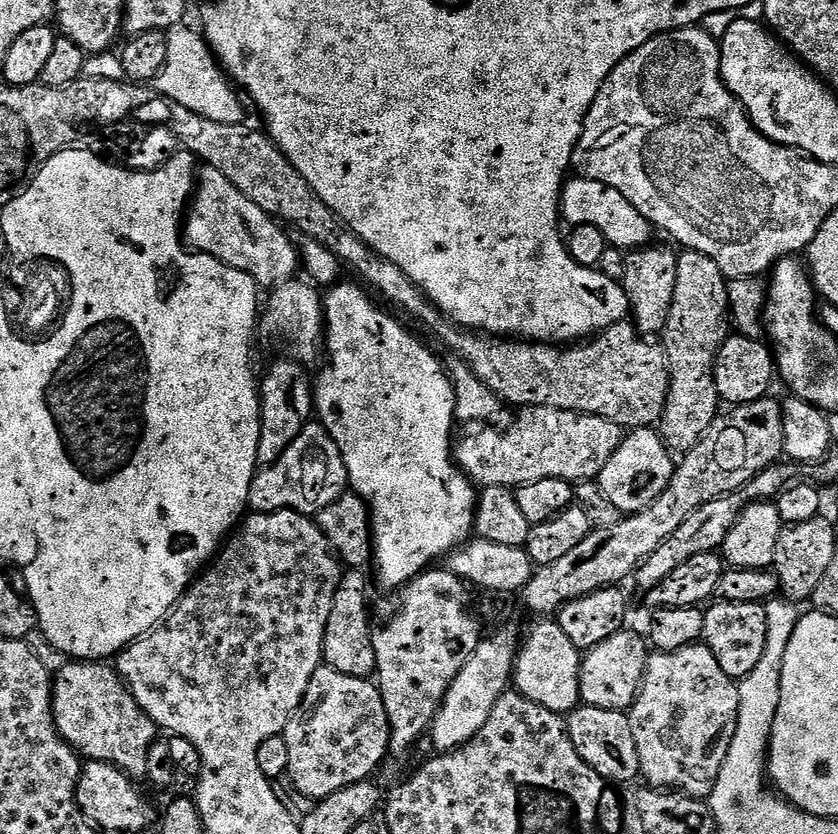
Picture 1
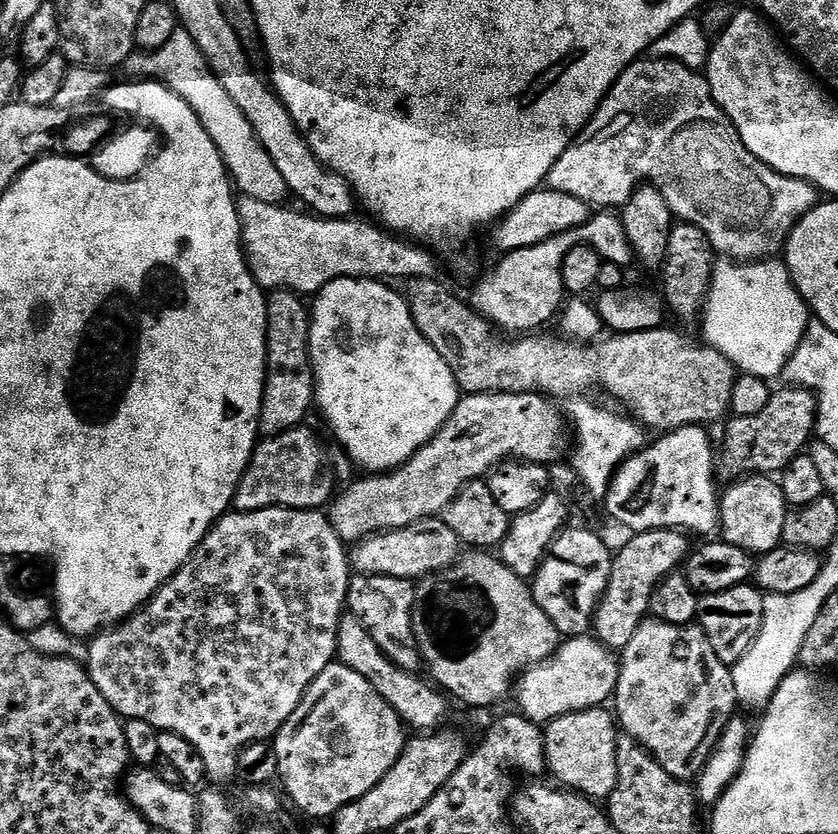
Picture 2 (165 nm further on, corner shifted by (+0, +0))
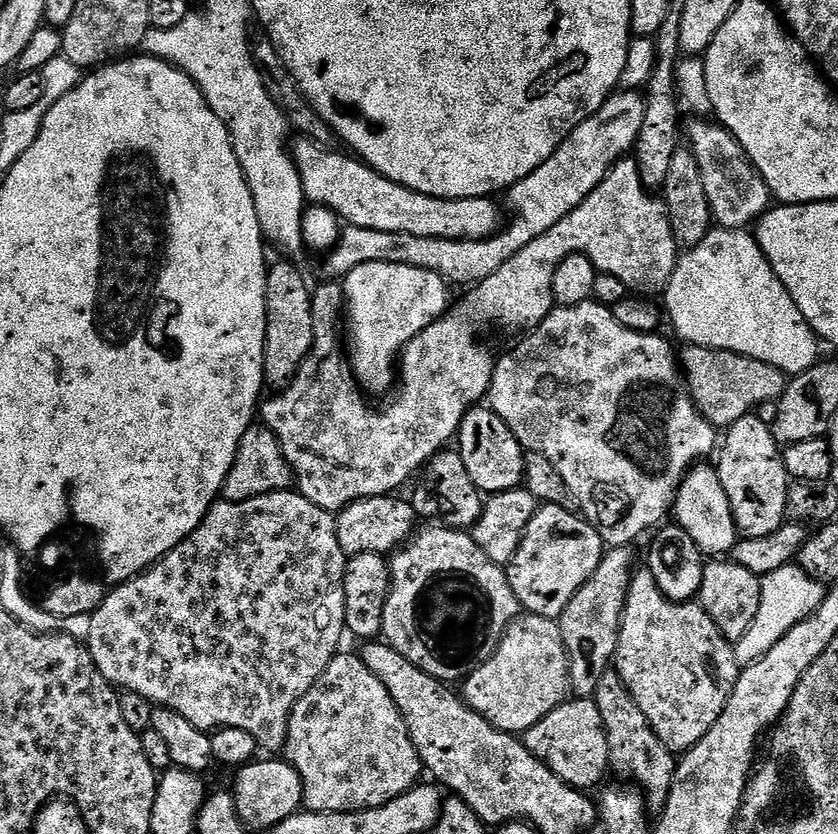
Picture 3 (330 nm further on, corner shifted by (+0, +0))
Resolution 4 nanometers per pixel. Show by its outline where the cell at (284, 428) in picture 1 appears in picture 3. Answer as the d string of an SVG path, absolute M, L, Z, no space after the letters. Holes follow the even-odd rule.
M273 263L266 282L266 346L264 347L264 378L273 389L283 390L298 374L304 360L312 352L314 342L313 289L308 280L292 264Z

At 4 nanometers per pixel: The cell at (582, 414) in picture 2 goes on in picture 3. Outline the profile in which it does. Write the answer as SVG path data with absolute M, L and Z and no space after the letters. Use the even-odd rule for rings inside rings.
M595 299L569 308L553 307L550 315L525 336L528 337L513 352L506 353L504 357L501 355L497 359L492 385L488 387L487 403L492 411L498 414L498 418L502 418L506 426L510 426L514 438L518 438L523 448L529 453L537 452L538 455L545 456L552 463L551 471L562 476L562 481L569 487L570 494L580 503L580 512L584 519L600 529L600 537L605 545L614 548L631 545L633 543L631 540L638 539L643 532L651 533L661 523L659 520L667 512L669 515L673 511L676 491L684 481L684 475L697 464L707 461L708 455L712 451L713 455L718 448L717 429L713 428L712 423L699 412L692 395L688 393L688 386L678 363L677 349L672 349L671 342L663 340L656 332L639 332L627 328L618 320L615 311L609 305L601 304Z

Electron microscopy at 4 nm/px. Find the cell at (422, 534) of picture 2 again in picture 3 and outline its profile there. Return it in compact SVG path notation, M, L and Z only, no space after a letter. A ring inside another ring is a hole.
M399 495L371 496L346 505L336 516L336 533L345 556L358 554L392 554L413 539L418 517L412 509L411 499L399 500Z

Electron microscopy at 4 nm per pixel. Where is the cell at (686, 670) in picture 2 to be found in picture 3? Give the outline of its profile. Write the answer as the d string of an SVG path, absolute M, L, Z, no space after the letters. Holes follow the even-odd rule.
M640 571L633 575L626 598L614 668L630 690L634 702L638 702L642 714L646 714L654 734L658 734L660 741L672 753L683 754L710 734L710 726L718 722L738 682L742 666L736 660L735 647L718 630L718 626L714 626L710 614L706 614L699 603L666 598L658 582L654 582L654 574Z

